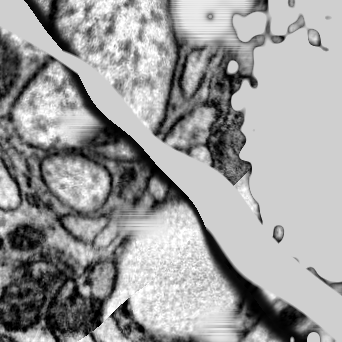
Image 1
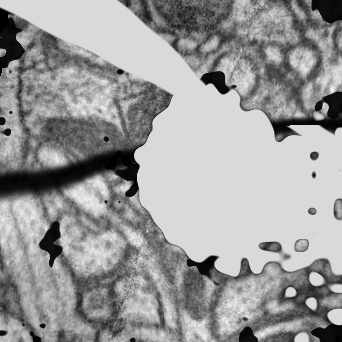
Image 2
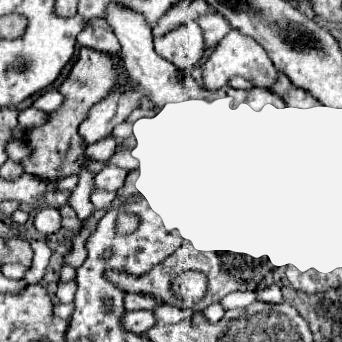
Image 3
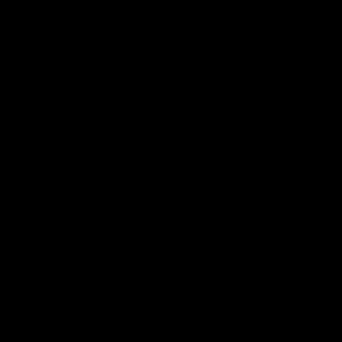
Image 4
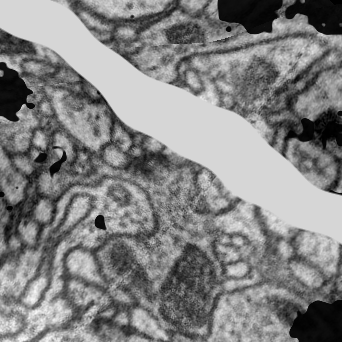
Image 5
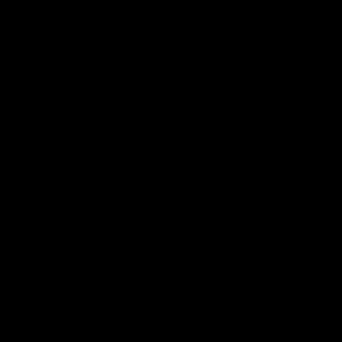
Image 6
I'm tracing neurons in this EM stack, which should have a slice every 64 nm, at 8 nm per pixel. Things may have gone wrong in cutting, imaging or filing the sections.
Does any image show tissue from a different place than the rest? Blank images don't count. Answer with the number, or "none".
1

